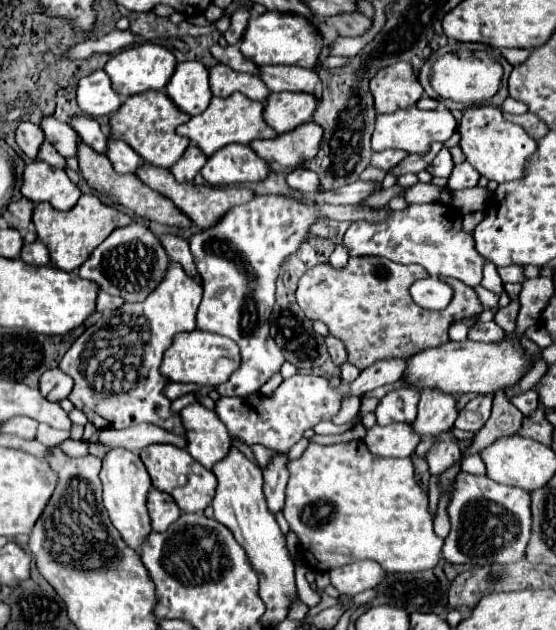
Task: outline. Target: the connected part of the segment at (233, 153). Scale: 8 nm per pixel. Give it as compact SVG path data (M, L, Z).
M231 145L211 155L201 169L201 175L209 185L237 185L249 181L261 181L269 173L267 163L259 159L249 145Z

